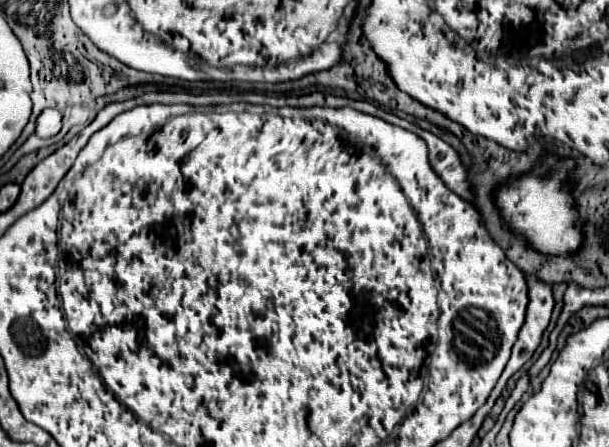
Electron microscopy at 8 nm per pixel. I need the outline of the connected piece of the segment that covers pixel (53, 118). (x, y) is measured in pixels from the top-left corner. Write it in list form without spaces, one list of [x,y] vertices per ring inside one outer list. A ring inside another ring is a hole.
[[[46,108],[40,112],[38,120],[36,120],[36,136],[40,138],[52,138],[60,132],[62,128],[62,114],[54,108]]]

